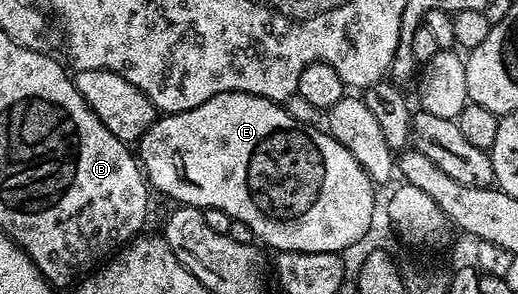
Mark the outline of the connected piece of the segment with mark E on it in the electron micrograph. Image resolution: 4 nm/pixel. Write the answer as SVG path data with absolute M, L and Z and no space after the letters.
M222 92L218 96L210 96L206 104L198 104L198 108L190 108L186 112L177 114L164 114L157 117L154 124L138 143L138 161L143 169L144 177L151 189L168 198L173 198L173 203L182 206L195 206L201 210L206 208L222 208L226 216L232 220L240 220L247 225L265 247L273 246L273 251L296 250L299 254L310 252L330 252L340 254L351 248L355 242L360 242L368 234L372 226L372 217L376 214L376 190L377 187L372 177L365 172L362 164L351 155L337 139L331 137L327 129L319 126L307 126L299 123L290 116L290 112L279 102L271 102L262 96L254 96L246 92Z

